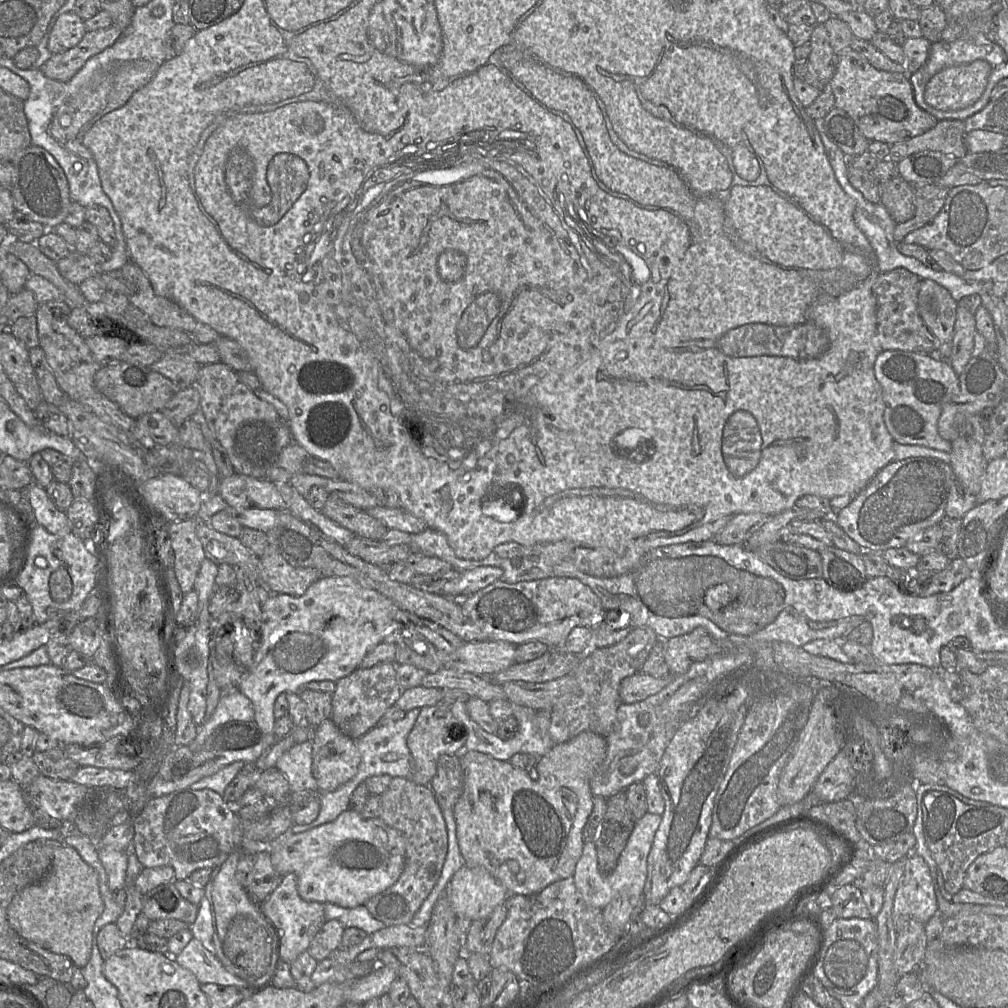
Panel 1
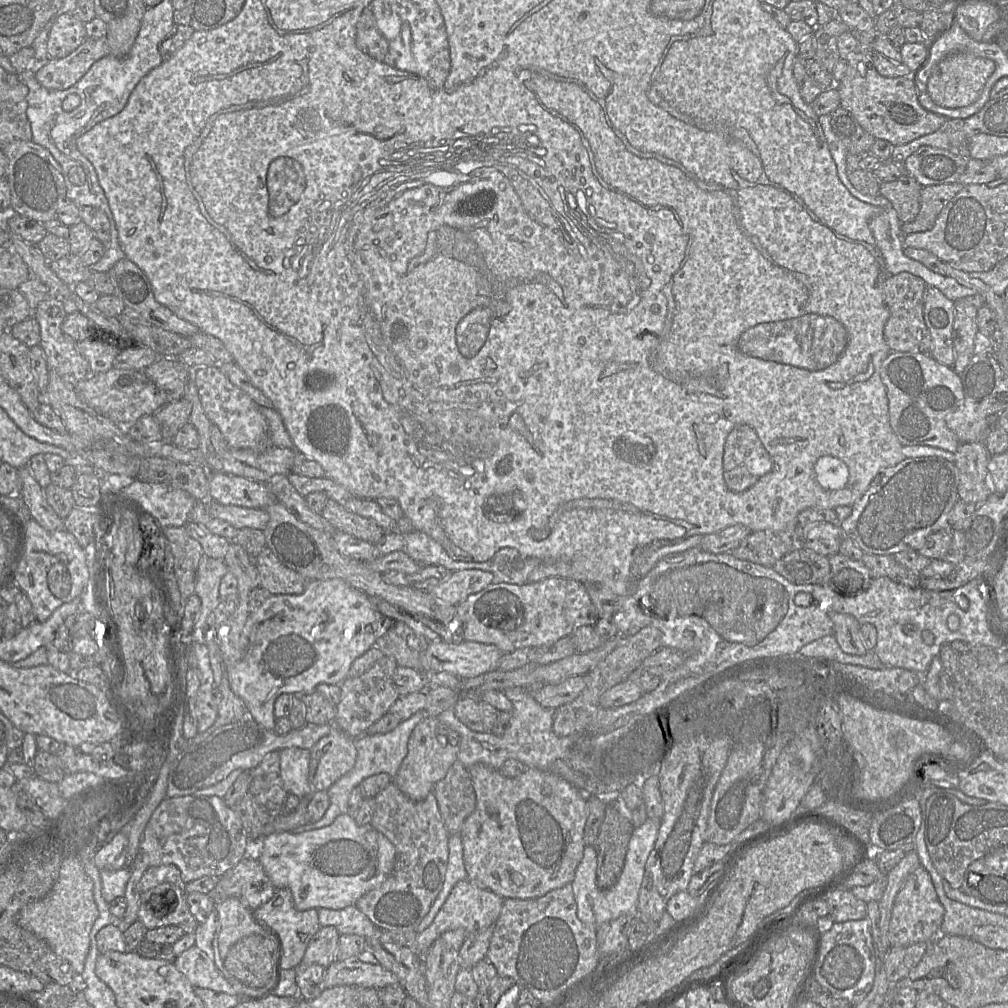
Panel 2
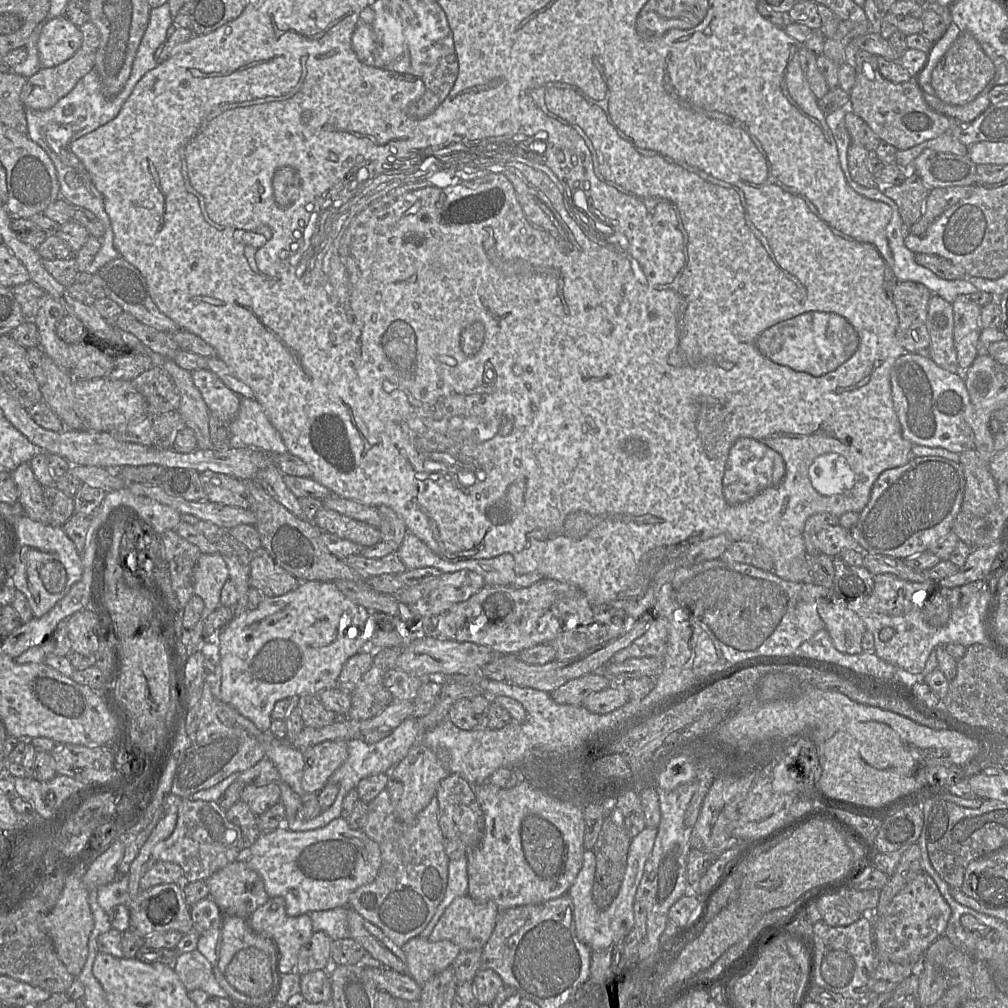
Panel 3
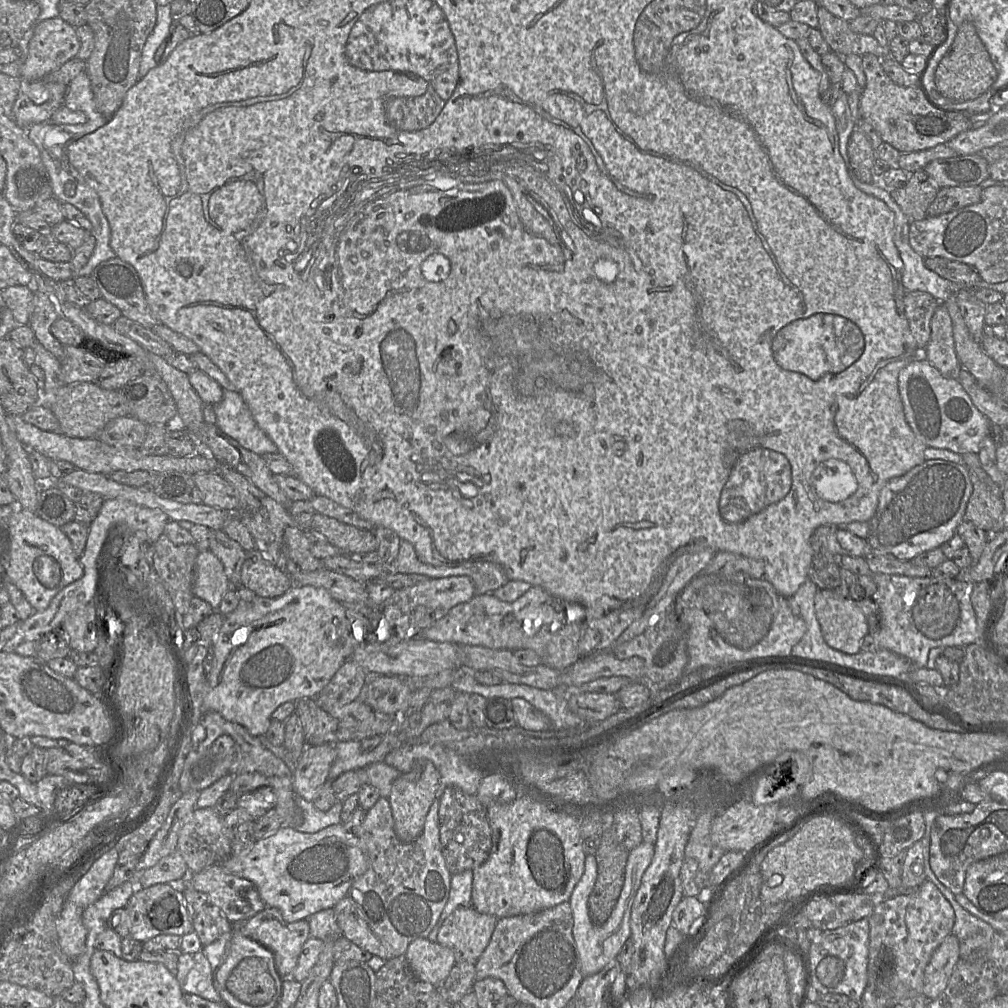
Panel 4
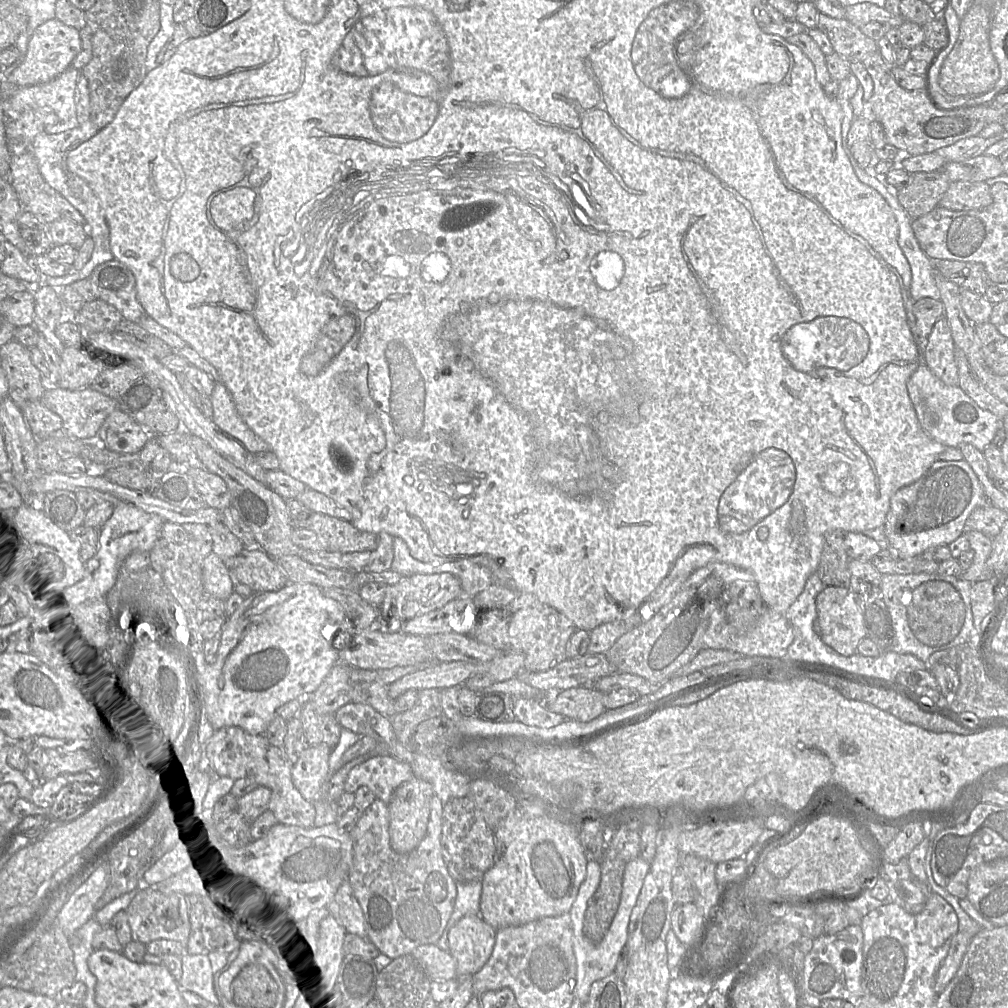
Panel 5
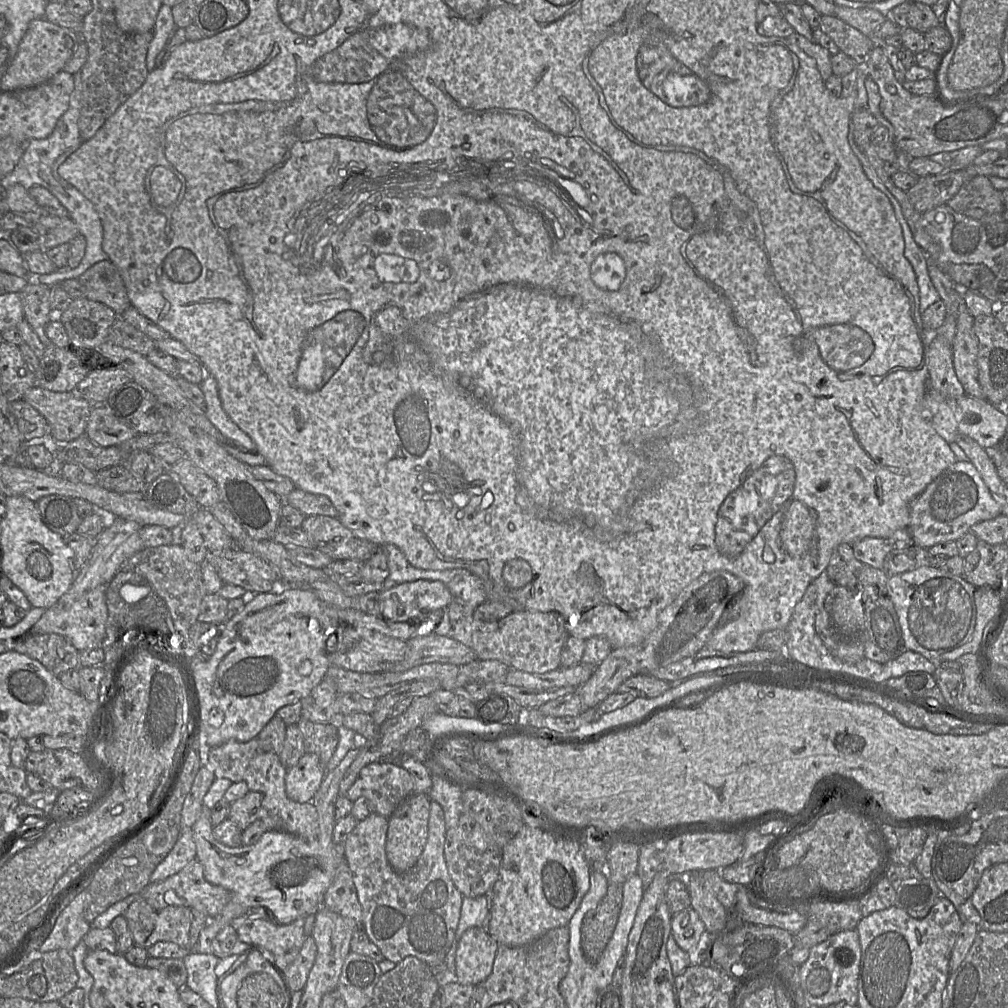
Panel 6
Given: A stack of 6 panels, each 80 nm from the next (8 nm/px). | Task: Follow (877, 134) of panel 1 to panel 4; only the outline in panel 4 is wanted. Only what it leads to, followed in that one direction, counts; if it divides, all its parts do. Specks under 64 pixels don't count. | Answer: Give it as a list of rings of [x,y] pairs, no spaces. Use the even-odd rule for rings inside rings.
[[[873,54],[862,56],[862,67],[866,86],[861,92],[859,102],[861,119],[869,121],[883,142],[889,143],[901,153],[926,150],[946,143],[959,133],[978,125],[985,118],[938,108],[917,86],[903,87],[895,84],[885,73],[881,59]]]

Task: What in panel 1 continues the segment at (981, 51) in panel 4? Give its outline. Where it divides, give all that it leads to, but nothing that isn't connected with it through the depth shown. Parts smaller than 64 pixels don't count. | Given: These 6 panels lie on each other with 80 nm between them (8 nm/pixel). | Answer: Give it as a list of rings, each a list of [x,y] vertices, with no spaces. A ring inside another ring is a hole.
[[[985,60],[944,68],[927,82],[924,99],[942,111],[965,109],[982,96],[991,70],[991,65]]]

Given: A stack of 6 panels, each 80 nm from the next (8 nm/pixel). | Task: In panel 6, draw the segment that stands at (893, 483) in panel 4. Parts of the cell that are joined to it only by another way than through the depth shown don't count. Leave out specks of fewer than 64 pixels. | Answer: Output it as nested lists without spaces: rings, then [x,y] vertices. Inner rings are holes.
[[[956,461],[911,502],[907,532],[914,545],[928,549],[938,543],[956,541],[969,532],[972,525],[999,514],[1001,506],[975,466],[970,461]]]

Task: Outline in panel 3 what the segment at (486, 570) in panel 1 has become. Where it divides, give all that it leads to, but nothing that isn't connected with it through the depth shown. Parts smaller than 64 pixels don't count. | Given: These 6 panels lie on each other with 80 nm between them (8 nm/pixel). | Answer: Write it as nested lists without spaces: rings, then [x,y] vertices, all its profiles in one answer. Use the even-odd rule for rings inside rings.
[[[462,570],[455,573],[442,574],[436,579],[414,587],[404,587],[393,595],[399,602],[399,618],[407,624],[409,631],[421,636],[430,633],[432,621],[438,616],[449,611],[454,605],[468,600],[484,586],[484,579],[481,575],[473,571]]]

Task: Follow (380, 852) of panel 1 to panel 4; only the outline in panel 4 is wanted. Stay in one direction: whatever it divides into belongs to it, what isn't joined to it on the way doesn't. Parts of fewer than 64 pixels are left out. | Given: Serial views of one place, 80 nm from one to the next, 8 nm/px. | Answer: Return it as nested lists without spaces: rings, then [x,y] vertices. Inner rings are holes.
[[[342,823],[316,833],[302,833],[295,828],[281,826],[272,835],[257,840],[247,852],[231,854],[216,864],[221,864],[230,874],[253,882],[266,907],[277,908],[288,923],[333,909],[368,868],[359,838],[347,832]]]

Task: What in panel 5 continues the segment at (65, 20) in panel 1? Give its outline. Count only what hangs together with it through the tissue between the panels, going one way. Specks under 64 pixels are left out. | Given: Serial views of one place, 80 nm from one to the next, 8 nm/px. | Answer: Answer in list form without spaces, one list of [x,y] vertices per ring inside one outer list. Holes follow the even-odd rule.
[[[56,17],[50,19],[35,29],[29,39],[27,53],[23,62],[6,81],[16,88],[47,83],[69,67],[72,67],[72,62],[80,50],[81,38],[79,30],[65,25]]]

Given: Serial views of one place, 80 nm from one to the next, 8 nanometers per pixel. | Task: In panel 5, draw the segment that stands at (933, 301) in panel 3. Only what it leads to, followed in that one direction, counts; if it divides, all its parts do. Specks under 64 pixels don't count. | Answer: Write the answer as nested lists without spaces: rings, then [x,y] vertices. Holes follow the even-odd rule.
[[[945,316],[933,326],[925,346],[923,363],[933,374],[949,386],[958,385],[958,367],[955,344],[950,325]]]

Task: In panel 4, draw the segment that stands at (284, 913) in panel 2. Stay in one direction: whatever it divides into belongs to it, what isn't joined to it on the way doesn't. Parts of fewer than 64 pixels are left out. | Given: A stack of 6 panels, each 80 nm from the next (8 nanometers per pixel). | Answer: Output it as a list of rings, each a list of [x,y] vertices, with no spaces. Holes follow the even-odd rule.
[[[266,907],[244,923],[233,925],[273,952],[276,971],[282,976],[291,974],[297,965],[302,946],[310,937],[307,919],[288,923],[277,908]]]

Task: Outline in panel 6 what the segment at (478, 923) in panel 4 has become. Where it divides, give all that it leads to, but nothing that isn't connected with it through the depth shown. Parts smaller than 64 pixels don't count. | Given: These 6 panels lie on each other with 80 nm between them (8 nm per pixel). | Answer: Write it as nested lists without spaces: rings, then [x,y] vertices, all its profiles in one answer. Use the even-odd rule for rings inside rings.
[[[485,928],[467,929],[456,948],[455,980],[474,987],[484,982],[492,972],[498,945]]]

